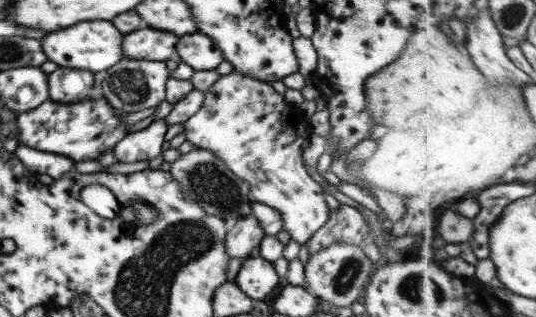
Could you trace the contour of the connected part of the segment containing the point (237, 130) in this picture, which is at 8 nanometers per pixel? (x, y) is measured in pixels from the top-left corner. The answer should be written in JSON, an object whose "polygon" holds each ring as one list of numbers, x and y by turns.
{"polygon":[[233,70,218,76,212,87,205,91,200,109,183,125,185,140,194,148,212,152,232,174,242,178,250,188,253,202,270,206,280,214,281,230,288,233,289,240,302,244,325,225,329,210,324,203,322,188,306,173,301,156,302,146,306,146,312,133,310,122,303,117,302,110,287,105,283,96,266,82,242,76]]}

